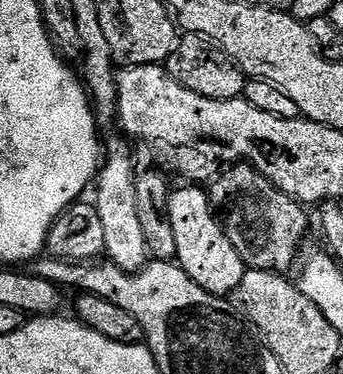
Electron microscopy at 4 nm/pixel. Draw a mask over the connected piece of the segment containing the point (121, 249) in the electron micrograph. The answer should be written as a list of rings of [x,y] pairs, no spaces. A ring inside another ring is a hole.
[[[116,150],[99,169],[94,186],[94,191],[96,190],[94,205],[102,223],[105,255],[112,264],[120,266],[125,272],[138,272],[146,266],[150,256],[144,242],[139,210],[136,209],[136,180],[136,167],[134,168],[127,152]]]

